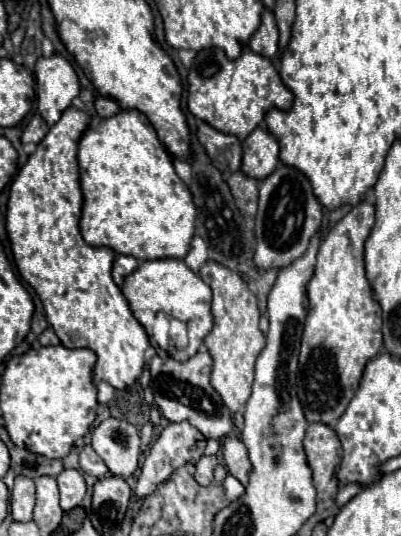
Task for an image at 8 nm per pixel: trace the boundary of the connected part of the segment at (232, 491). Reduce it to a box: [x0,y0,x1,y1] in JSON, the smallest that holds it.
[223,476,245,502]

